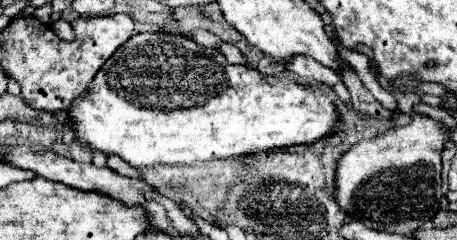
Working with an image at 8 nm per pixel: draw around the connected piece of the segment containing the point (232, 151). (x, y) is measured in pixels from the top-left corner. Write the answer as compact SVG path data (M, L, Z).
M145 32L145 34L131 36L131 40L127 40L127 44L123 44L123 48L119 48L115 52L115 56L111 56L111 60L107 60L107 64L103 64L103 68L97 72L95 80L91 82L87 96L83 96L83 100L75 100L75 104L71 106L69 118L73 120L75 138L81 144L85 144L93 150L101 150L103 154L117 154L131 166L153 166L153 164L193 164L193 162L207 162L207 160L215 160L215 158L239 158L239 156L255 154L259 150L271 152L275 148L285 148L285 146L293 146L293 144L313 144L335 132L335 124L341 120L341 114L335 108L333 96L319 94L313 86L305 88L291 80L277 80L277 84L271 84L255 68L229 64L225 60L225 56L215 48L205 48L185 36L171 36L171 34L163 34L163 32L157 32L157 34Z

